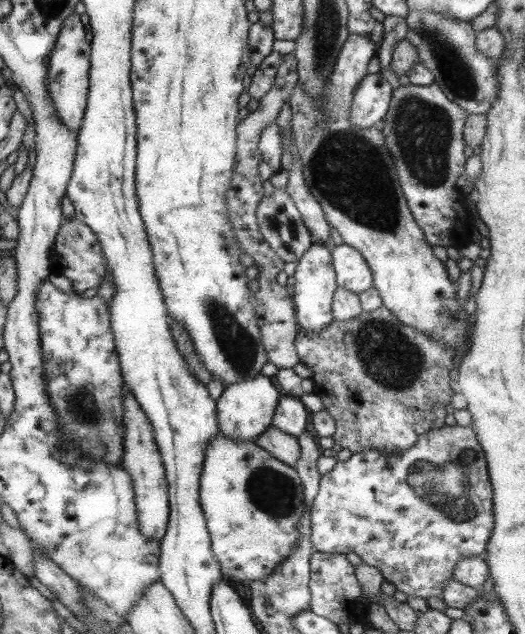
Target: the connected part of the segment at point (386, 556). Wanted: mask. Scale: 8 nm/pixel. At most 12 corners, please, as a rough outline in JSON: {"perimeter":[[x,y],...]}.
{"perimeter":[[475,431],[352,453],[311,543],[443,600],[493,533]]}

